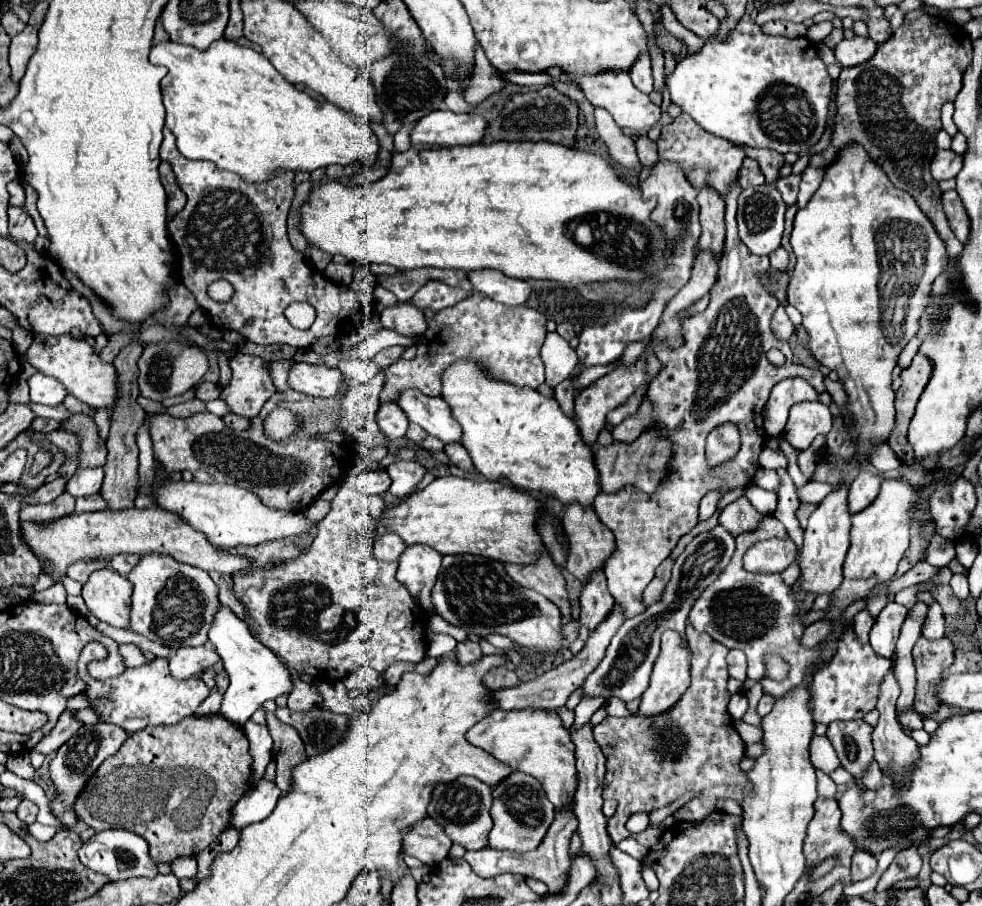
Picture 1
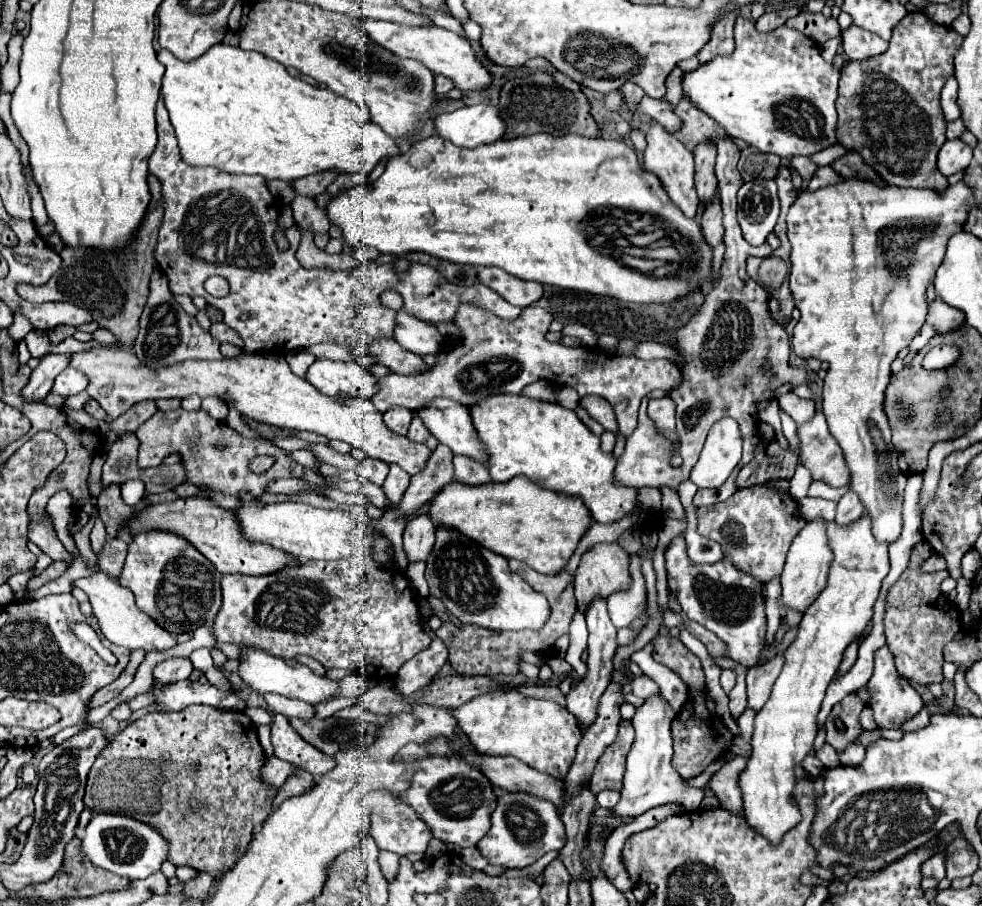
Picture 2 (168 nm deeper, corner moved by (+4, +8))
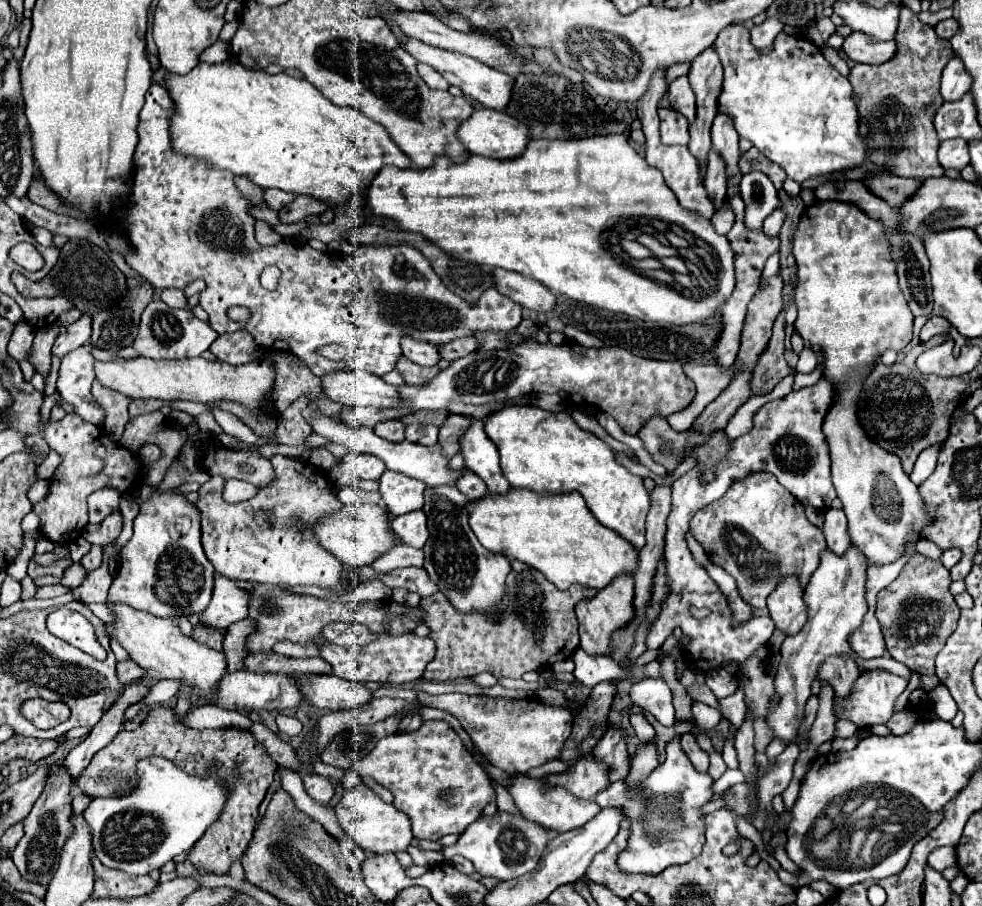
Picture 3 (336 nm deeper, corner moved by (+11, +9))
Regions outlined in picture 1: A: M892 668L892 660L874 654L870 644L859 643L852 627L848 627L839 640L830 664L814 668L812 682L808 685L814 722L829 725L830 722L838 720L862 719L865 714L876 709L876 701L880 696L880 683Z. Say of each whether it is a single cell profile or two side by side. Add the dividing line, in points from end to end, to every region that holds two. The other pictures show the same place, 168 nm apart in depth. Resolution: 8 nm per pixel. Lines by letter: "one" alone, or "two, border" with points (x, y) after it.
A: one

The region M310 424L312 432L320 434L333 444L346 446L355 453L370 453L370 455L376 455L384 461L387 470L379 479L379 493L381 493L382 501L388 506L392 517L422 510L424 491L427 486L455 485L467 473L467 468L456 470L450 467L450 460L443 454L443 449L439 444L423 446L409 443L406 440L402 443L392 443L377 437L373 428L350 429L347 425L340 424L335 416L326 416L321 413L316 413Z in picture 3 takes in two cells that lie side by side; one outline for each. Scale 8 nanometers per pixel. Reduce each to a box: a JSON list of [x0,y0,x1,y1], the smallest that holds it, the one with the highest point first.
[[310,413,467,486],[379,470,427,517]]

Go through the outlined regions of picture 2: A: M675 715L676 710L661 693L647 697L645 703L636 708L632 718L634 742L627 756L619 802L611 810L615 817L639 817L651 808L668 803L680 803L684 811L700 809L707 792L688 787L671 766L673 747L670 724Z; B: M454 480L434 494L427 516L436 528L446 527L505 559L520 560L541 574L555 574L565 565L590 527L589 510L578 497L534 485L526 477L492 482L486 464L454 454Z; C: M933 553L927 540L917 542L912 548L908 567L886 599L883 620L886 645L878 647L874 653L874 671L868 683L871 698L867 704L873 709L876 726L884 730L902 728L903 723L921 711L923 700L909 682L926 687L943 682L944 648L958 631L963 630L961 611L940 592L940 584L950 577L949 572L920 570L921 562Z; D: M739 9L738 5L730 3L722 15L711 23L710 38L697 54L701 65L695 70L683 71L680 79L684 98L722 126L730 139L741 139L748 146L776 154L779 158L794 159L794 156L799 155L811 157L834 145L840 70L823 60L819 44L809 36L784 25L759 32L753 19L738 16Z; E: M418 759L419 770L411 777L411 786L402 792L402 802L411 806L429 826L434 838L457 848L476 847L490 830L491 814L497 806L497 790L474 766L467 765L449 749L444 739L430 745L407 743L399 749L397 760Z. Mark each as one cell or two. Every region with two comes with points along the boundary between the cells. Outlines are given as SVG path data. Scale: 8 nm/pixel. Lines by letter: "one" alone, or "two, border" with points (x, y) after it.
A: one
B: two, border (454, 480), (469, 484), (491, 481)
C: two, border (886, 644), (892, 653), (895, 669), (909, 681)
D: two, border (738, 16), (732, 27), (733, 49), (727, 54), (716, 54), (701, 64)
E: one

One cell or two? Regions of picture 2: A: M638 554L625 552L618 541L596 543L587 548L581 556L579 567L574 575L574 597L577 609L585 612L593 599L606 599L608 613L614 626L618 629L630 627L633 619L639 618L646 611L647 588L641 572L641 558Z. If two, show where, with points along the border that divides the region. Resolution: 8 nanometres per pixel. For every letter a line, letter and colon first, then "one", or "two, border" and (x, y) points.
A: two, border (628, 553), (627, 572), (629, 578), (627, 585), (623, 589), (613, 591), (605, 598)

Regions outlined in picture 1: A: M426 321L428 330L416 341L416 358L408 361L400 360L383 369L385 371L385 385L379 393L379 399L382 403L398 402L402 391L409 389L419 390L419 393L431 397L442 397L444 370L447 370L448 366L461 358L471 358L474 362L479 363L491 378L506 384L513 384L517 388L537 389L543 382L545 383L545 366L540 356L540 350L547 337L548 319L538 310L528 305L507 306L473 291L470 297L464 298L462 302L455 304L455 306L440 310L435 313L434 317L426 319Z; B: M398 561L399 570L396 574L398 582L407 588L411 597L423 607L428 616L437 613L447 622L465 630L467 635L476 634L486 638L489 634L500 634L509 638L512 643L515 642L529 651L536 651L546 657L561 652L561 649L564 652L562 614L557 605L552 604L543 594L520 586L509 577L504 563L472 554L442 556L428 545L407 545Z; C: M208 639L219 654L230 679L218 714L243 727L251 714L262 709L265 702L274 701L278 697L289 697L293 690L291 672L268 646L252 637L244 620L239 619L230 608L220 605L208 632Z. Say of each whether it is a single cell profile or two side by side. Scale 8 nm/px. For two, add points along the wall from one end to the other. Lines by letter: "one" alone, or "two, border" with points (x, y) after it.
A: one
B: two, border (442, 556), (440, 568), (436, 573), (430, 592), (434, 612)
C: one

